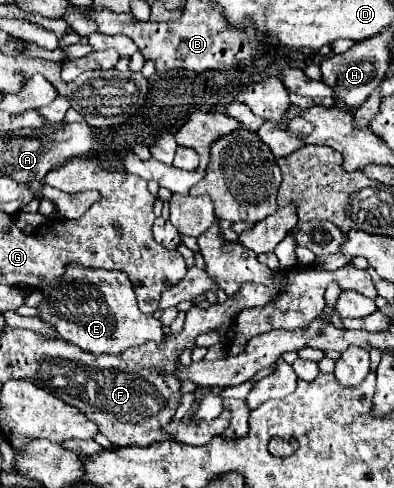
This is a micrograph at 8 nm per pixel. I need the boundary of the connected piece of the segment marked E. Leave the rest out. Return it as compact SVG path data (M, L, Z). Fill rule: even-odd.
M73 265L73 269L65 269L59 279L45 285L41 293L43 301L39 303L39 319L53 325L63 341L69 341L87 353L119 355L129 347L147 341L161 343L165 339L161 321L139 311L133 285L123 271Z

